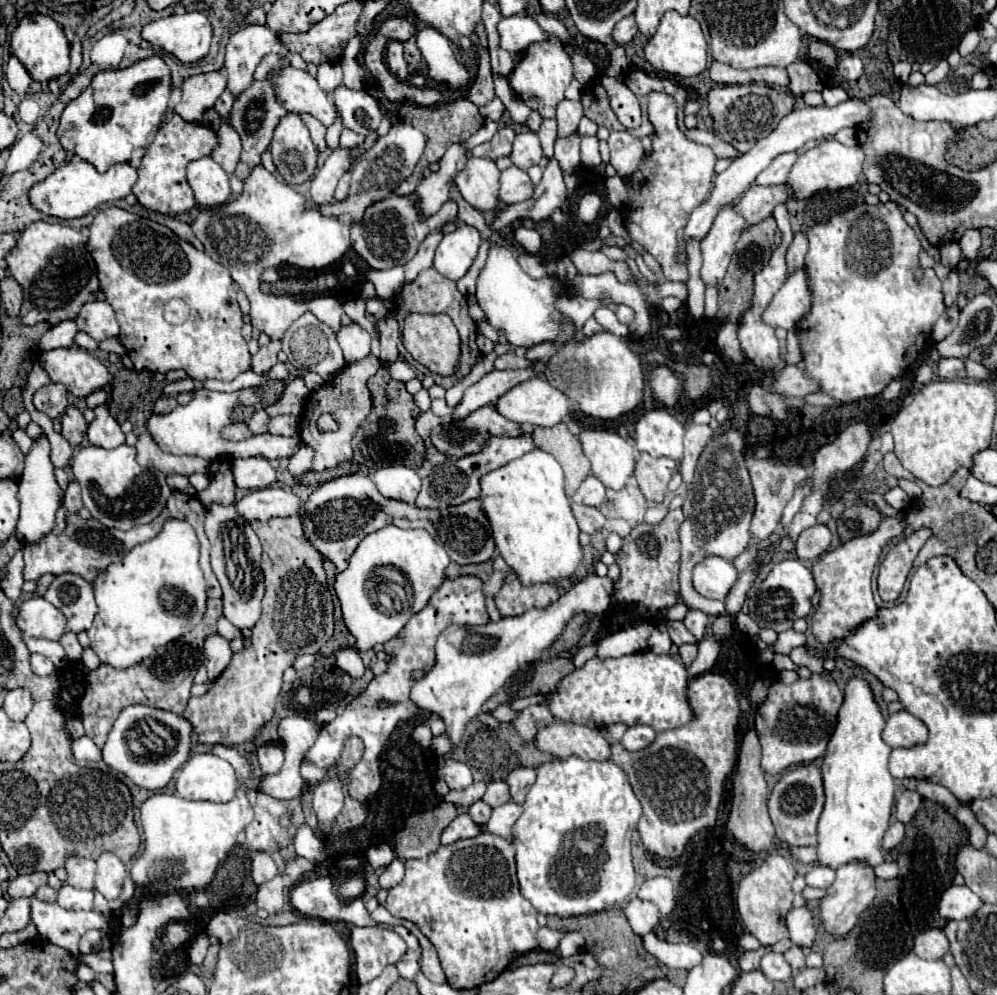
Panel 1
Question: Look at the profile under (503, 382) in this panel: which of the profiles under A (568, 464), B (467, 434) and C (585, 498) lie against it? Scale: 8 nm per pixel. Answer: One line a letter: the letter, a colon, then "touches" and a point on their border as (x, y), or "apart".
A: apart
B: touches (472, 412)
C: apart

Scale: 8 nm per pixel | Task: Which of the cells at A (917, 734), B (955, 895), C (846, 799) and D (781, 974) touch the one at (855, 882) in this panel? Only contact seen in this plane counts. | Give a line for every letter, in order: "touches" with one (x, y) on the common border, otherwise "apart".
A: apart
B: apart
C: touches (858, 863)
D: apart

